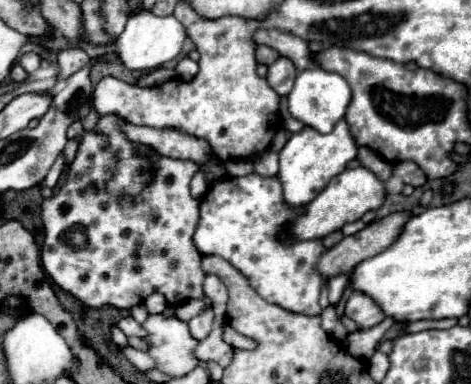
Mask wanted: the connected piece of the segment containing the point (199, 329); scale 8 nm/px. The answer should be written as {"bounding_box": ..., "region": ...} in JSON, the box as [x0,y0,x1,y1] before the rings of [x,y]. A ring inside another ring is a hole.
{"bounding_box":[189,308,213,340],"region":[[[207,308],[203,314],[191,318],[189,320],[189,326],[191,326],[191,336],[195,340],[203,340],[211,332],[211,326],[213,326],[213,310]]]}

